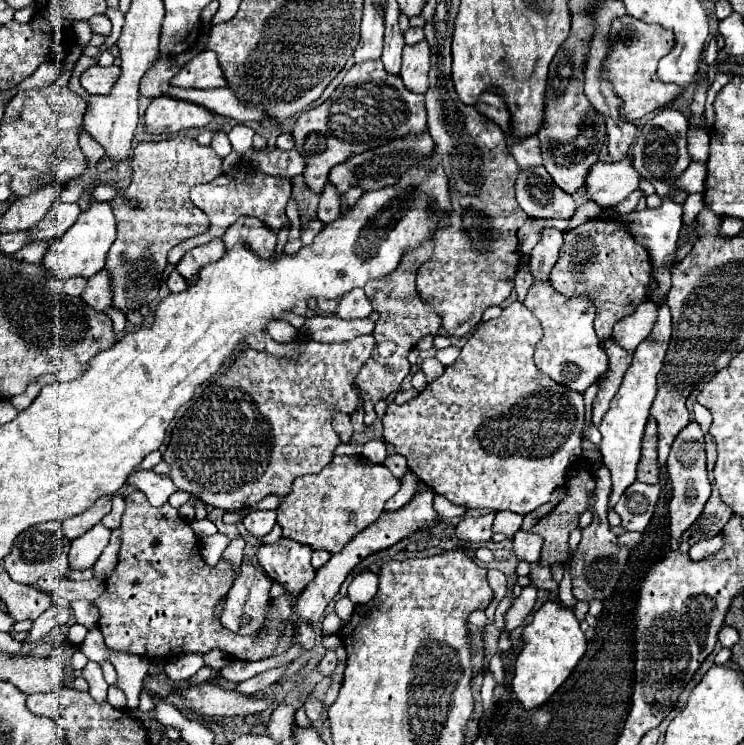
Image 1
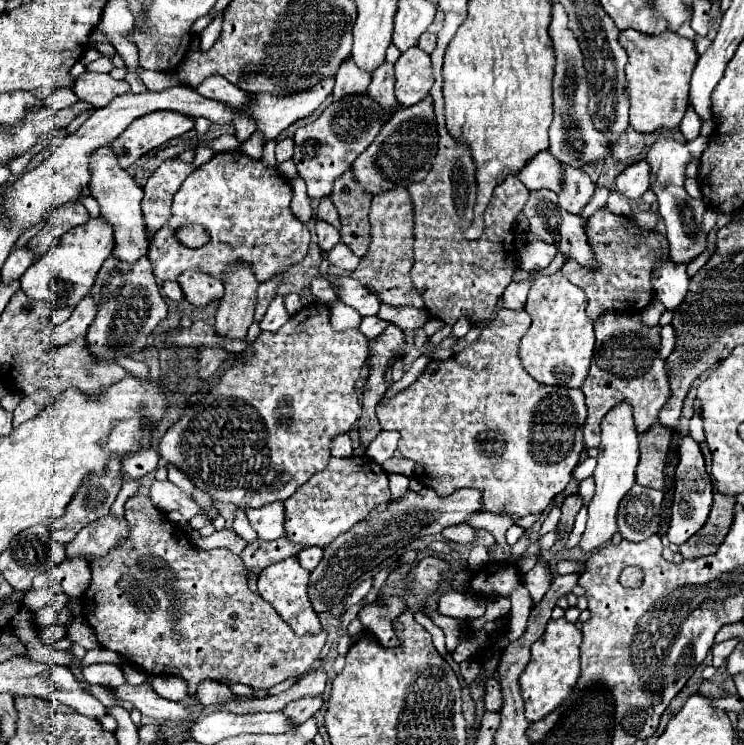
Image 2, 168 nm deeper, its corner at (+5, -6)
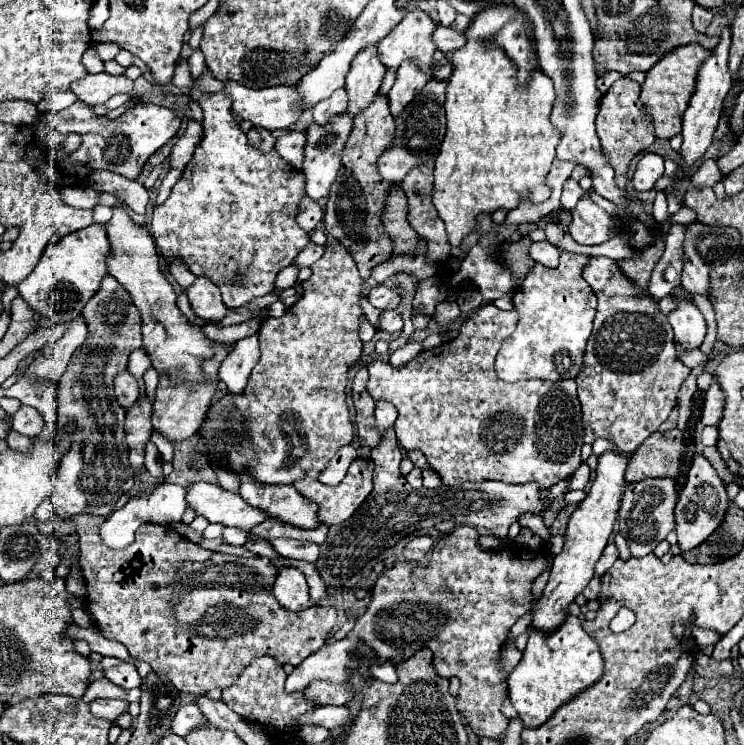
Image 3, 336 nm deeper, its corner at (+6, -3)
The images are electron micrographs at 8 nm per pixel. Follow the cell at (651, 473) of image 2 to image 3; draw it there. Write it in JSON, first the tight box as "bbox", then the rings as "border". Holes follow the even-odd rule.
{"bbox":[624,429,684,483],"border":[[[678,429],[650,435],[628,461],[624,479],[638,483],[648,477],[676,477],[684,455],[682,439],[682,431]]]}

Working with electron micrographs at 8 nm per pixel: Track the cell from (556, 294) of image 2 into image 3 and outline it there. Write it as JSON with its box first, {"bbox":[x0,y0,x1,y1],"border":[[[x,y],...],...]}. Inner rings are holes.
{"bbox":[496,253,596,381],"border":[[[561,253],[560,265],[548,269],[534,265],[522,285],[516,289],[512,303],[518,313],[516,331],[504,339],[496,355],[496,373],[502,381],[520,379],[574,379],[582,365],[584,347],[592,333],[592,319],[596,315],[596,295],[584,281],[582,271],[590,255]]]}

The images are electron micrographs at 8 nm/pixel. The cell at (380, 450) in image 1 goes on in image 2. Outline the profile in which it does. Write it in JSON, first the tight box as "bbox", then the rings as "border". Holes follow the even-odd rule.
{"bbox":[367,430,399,464],"border":[[[381,430],[379,434],[377,434],[377,438],[367,446],[367,456],[371,458],[371,460],[375,460],[377,464],[383,464],[387,458],[391,458],[393,456],[393,452],[397,450],[397,440],[399,440],[399,436],[395,434],[395,432],[385,432],[385,430]]]}

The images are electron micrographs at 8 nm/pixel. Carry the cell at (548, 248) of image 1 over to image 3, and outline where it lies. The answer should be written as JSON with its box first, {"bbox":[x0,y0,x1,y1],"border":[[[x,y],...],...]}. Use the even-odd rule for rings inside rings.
{"bbox":[530,241,560,269],"border":[[[538,241],[538,243],[532,243],[532,247],[530,247],[530,257],[532,257],[536,263],[554,269],[554,267],[558,265],[560,251],[558,251],[554,245],[550,245],[548,241]]]}

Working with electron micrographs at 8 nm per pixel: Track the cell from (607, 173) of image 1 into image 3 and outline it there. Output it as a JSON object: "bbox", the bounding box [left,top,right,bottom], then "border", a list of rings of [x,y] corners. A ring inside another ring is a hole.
{"bbox":[632,153,664,193],"border":[[[646,153],[638,163],[638,169],[632,177],[632,185],[638,193],[650,191],[662,175],[664,175],[664,157],[656,153]]]}

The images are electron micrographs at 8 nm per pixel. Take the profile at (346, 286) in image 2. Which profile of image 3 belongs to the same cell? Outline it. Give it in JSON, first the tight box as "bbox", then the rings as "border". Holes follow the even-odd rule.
{"bbox":[368,283,402,311],"border":[[[380,283],[380,285],[376,285],[376,287],[370,291],[368,301],[370,301],[374,307],[378,307],[378,309],[386,309],[386,311],[388,311],[388,309],[396,309],[396,307],[400,305],[402,297],[400,297],[400,291],[398,291],[396,287],[386,285],[386,283]]]}

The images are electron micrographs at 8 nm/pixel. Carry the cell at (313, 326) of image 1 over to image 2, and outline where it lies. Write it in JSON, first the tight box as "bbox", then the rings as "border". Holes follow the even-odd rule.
{"bbox":[359,316,387,338],"border":[[[365,316],[361,318],[361,324],[359,324],[359,332],[365,334],[365,338],[377,338],[377,334],[381,334],[381,330],[385,330],[387,322],[381,320],[379,316]]]}

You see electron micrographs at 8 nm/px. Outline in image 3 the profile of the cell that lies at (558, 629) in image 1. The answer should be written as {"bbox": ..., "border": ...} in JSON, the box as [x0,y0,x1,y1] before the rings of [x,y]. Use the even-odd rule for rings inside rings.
{"bbox":[508,615,604,727],"border":[[[568,615],[564,627],[560,627],[556,635],[548,635],[548,639],[544,639],[544,635],[536,635],[536,631],[530,631],[528,647],[520,663],[508,677],[510,701],[520,713],[524,727],[540,727],[554,715],[558,707],[598,683],[602,673],[604,661],[596,641],[584,631],[582,621],[578,617]]]}

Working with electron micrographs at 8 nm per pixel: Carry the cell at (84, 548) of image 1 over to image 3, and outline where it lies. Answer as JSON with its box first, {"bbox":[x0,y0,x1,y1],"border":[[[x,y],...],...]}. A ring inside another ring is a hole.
{"bbox":[100,483,188,549],"border":[[[160,483],[150,495],[146,497],[132,497],[122,509],[114,511],[110,515],[108,521],[104,521],[100,525],[100,535],[102,541],[110,547],[110,549],[124,549],[134,541],[134,533],[142,523],[156,523],[156,525],[168,525],[168,527],[176,527],[182,521],[184,509],[188,507],[186,503],[186,489],[180,485],[172,485],[172,483]]]}

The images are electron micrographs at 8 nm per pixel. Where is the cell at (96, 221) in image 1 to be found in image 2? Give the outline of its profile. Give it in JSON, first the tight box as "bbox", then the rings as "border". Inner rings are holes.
{"bbox":[21,216,113,306],"border":[[[101,216],[89,218],[85,224],[69,230],[53,248],[27,268],[21,276],[21,290],[35,300],[53,300],[55,306],[77,306],[79,300],[91,292],[97,272],[113,248],[113,226]]]}

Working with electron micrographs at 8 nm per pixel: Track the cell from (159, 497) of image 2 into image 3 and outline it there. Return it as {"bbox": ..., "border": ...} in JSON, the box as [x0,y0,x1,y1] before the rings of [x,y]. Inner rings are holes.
{"bbox":[186,483,268,531],"border":[[[194,483],[186,493],[188,505],[204,515],[210,523],[222,523],[226,527],[238,527],[244,531],[260,525],[268,515],[262,509],[248,507],[248,503],[234,491],[224,491],[212,483]]]}

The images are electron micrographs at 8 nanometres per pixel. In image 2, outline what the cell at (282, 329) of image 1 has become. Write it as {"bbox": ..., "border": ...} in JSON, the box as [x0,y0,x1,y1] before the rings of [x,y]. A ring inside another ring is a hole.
{"bbox":[259,294,290,332],"border":[[[279,294],[273,302],[271,302],[271,306],[269,306],[269,310],[267,310],[267,314],[263,316],[263,320],[259,322],[259,326],[261,326],[261,330],[267,330],[267,332],[277,332],[287,320],[289,320],[290,315],[287,314],[287,310],[285,310],[285,306],[283,306],[283,294]]]}

